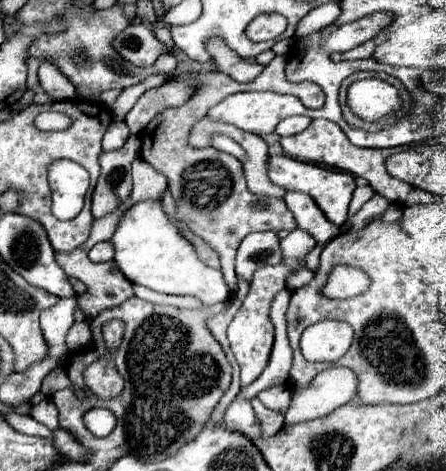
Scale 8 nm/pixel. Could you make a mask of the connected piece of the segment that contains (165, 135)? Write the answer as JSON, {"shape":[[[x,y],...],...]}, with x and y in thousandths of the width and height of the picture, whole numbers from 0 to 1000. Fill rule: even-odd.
{"shape":[[[442,204],[401,229],[374,229],[361,238],[361,246],[348,246],[316,285],[316,335],[374,378],[383,416],[397,433],[392,463],[406,467],[437,501],[455,505],[487,539],[496,539],[496,577],[513,616],[522,620],[522,544],[531,539],[536,514],[563,493],[655,490],[666,476],[635,425],[603,420],[590,446],[572,442],[572,433],[585,425],[563,416],[554,403],[540,344],[527,331],[487,323],[482,314],[428,314],[415,301],[437,255]]]}

